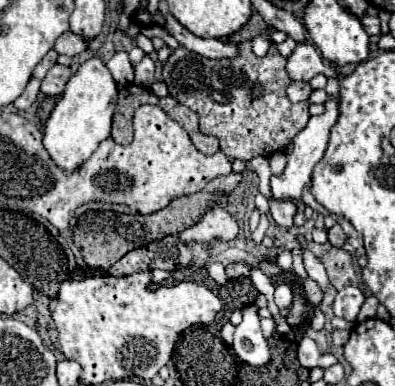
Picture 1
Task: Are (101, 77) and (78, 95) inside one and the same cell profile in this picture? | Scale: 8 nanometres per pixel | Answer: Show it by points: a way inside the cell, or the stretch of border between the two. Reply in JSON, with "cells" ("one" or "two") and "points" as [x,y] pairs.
{"cells":"one","points":[[84,82]]}

